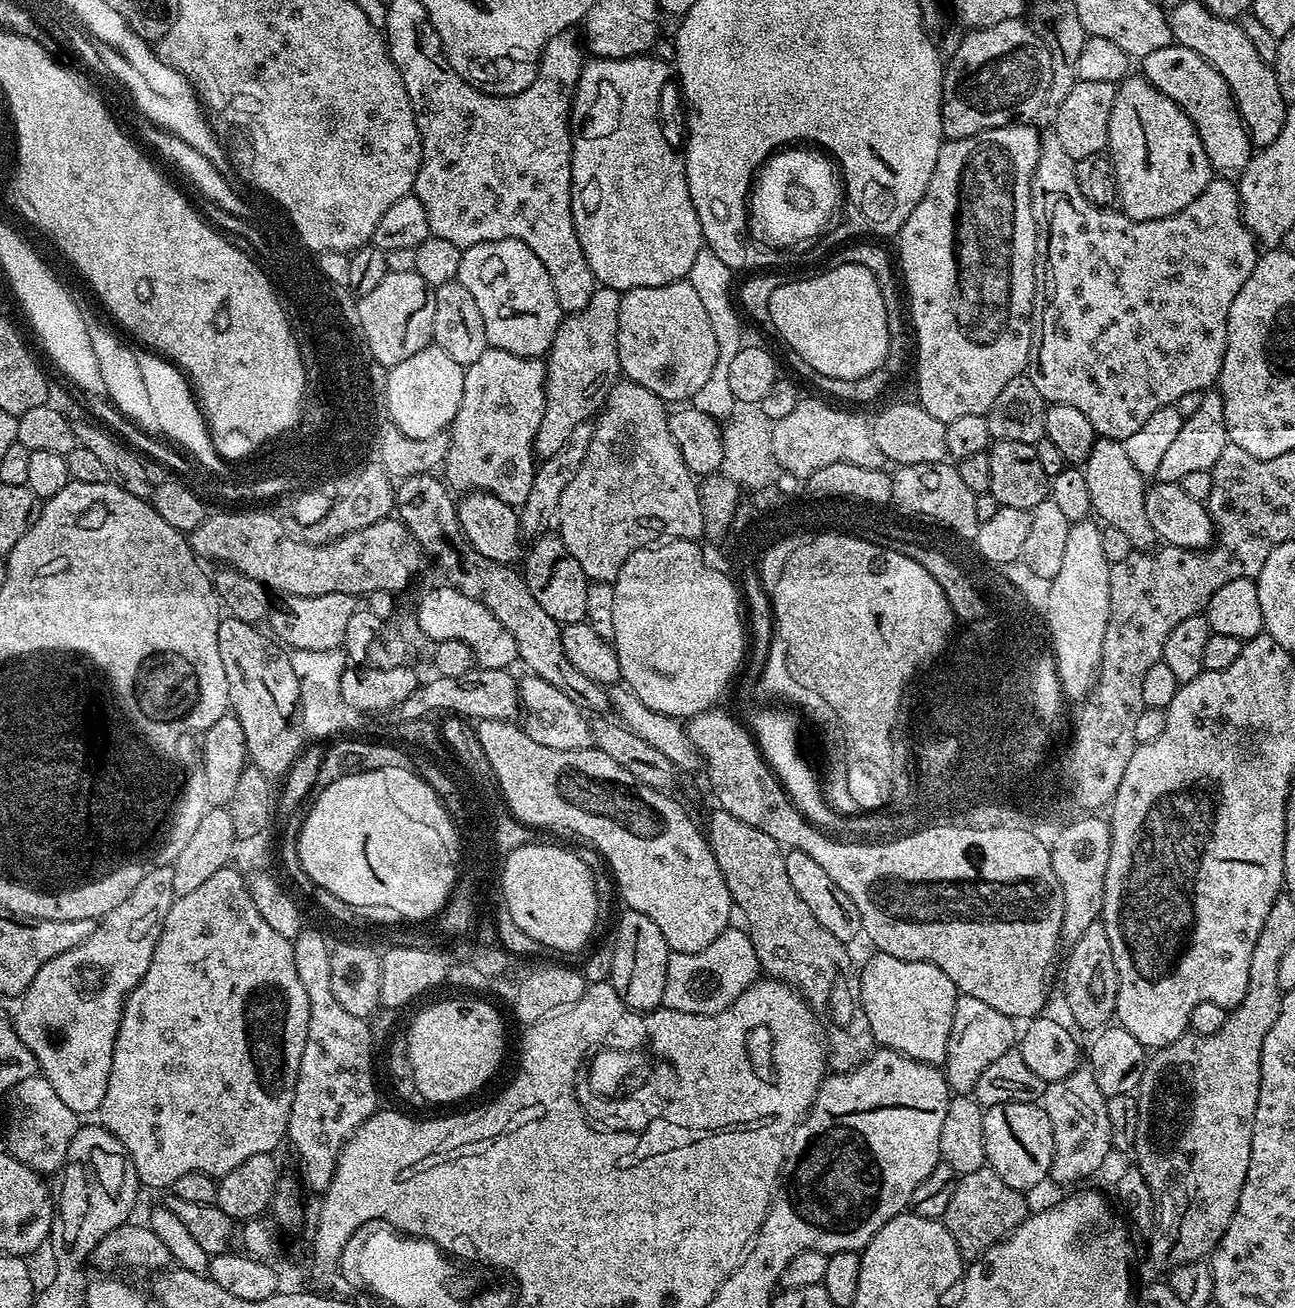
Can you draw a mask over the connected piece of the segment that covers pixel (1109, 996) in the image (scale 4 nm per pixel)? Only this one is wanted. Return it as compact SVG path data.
M1097 922L1086 926L1082 934L1067 949L1068 965L1064 968L1064 1000L1068 1003L1068 1012L1076 1019L1075 1027L1099 1030L1113 1019L1116 1011L1116 967L1114 954L1110 950L1110 938L1106 938L1103 923Z

